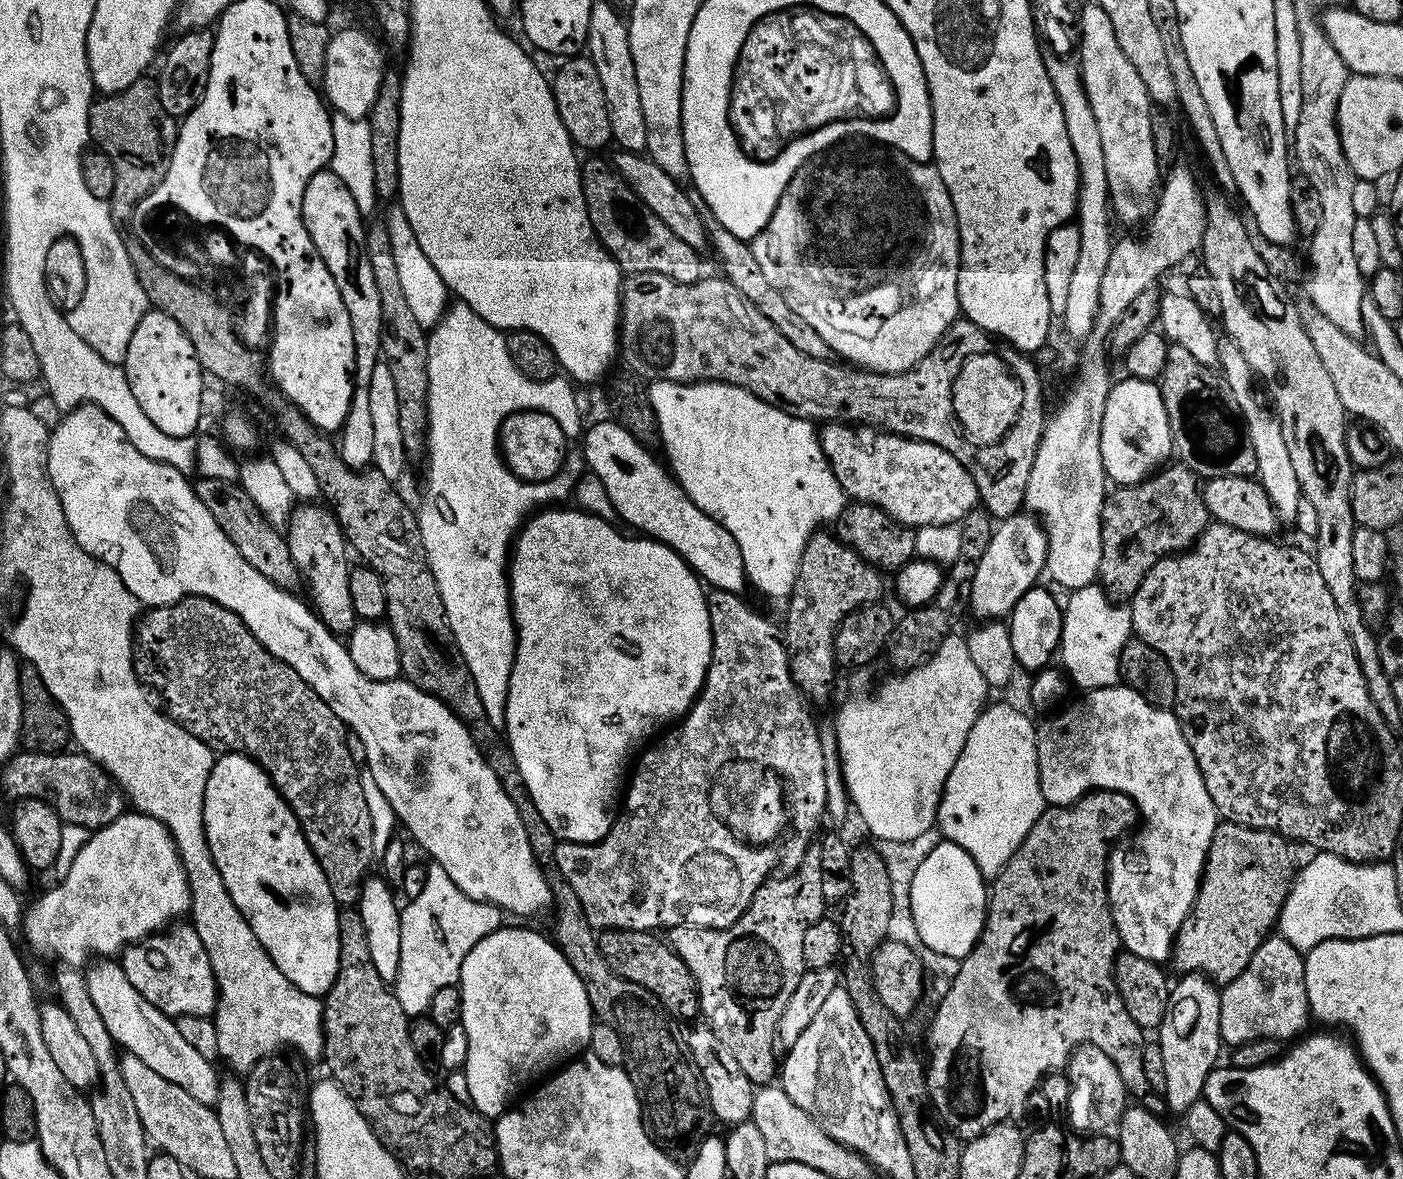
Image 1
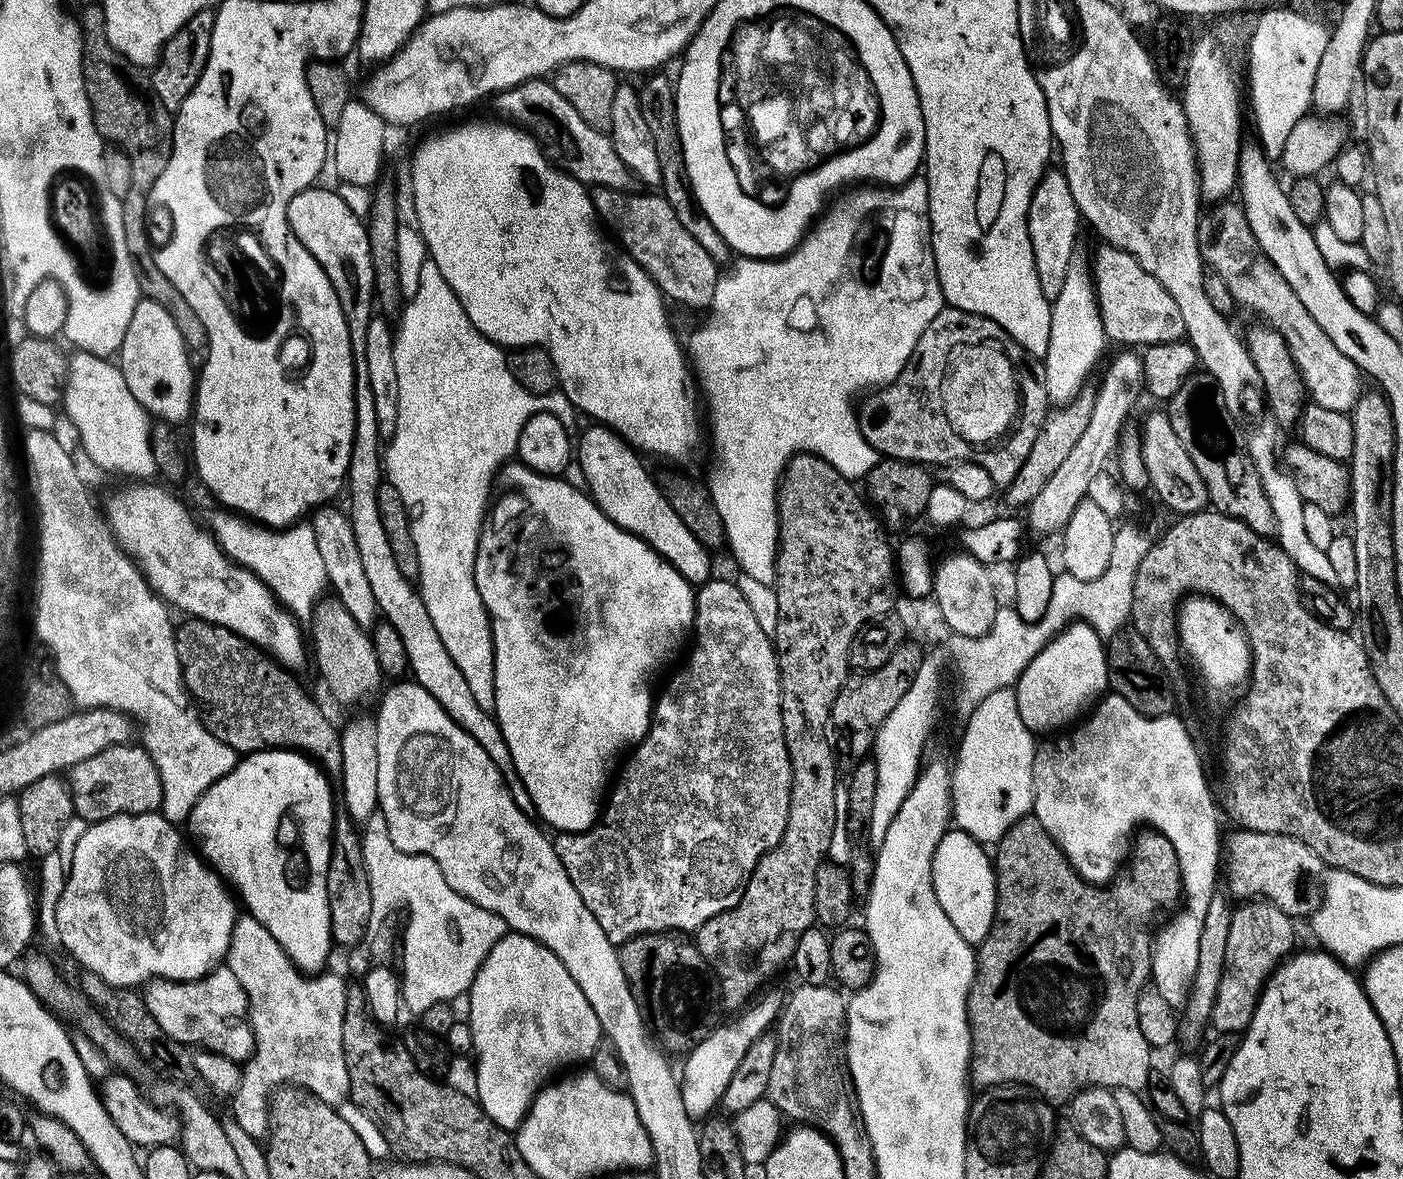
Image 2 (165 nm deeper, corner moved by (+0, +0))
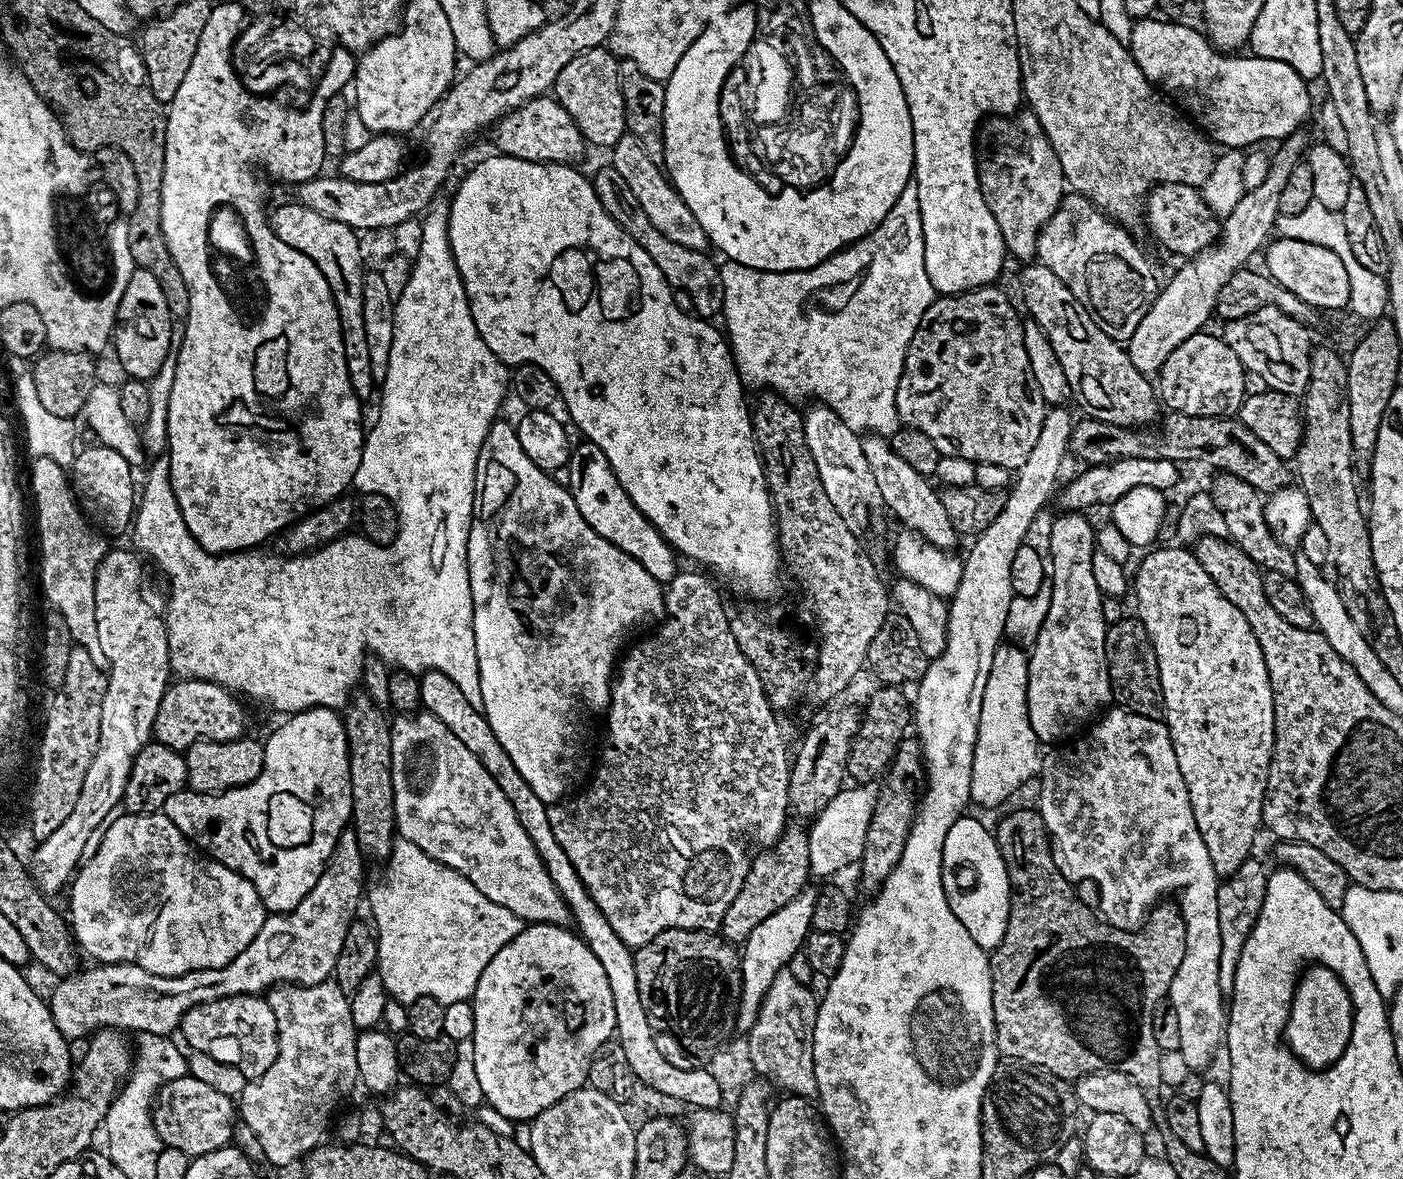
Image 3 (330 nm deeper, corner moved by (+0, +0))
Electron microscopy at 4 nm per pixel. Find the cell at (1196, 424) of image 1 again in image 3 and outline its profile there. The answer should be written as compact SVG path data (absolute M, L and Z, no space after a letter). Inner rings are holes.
M1220 474L1210 487L1212 501L1218 506L1222 518L1226 518L1228 536L1232 543L1237 544L1263 571L1280 573L1295 579L1297 576L1297 555L1293 549L1285 548L1278 538L1266 526L1264 517L1265 497L1252 484L1246 483L1242 478L1229 474Z

